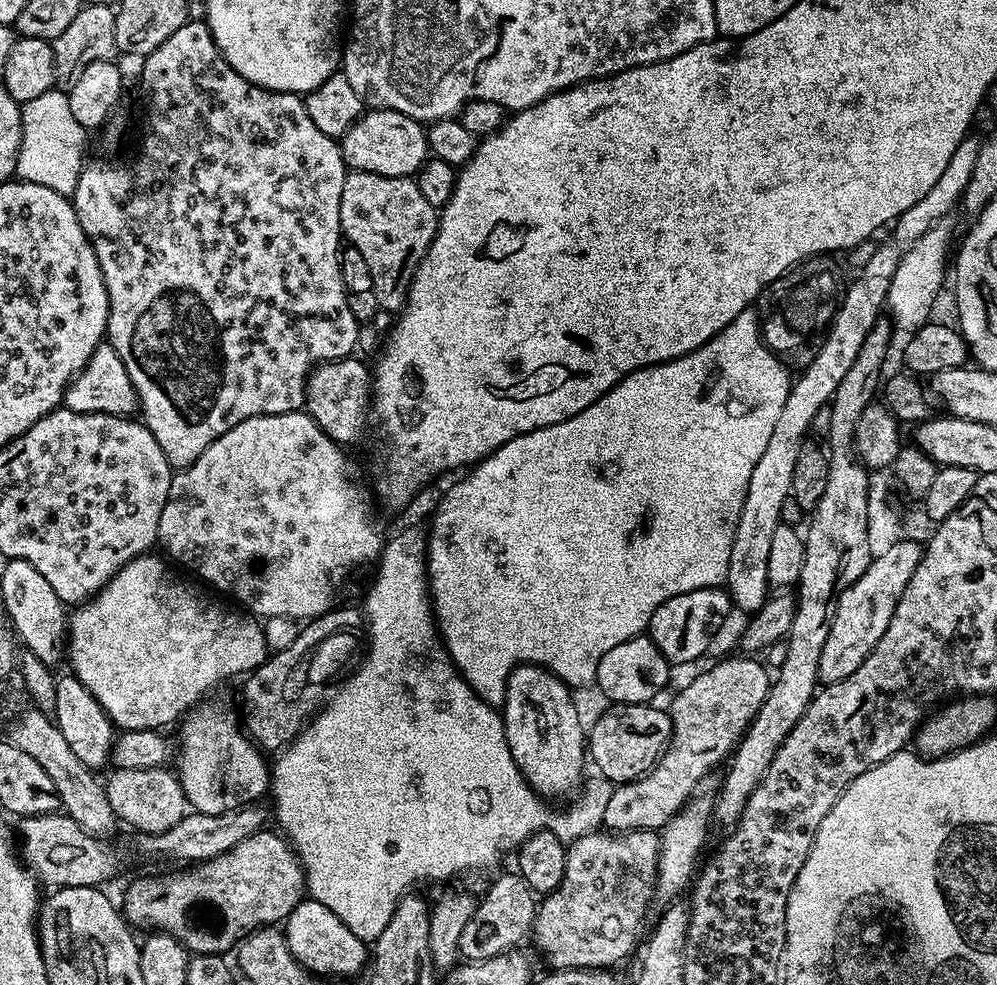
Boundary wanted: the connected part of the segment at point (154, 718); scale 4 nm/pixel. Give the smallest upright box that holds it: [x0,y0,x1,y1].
[66,555,270,730]

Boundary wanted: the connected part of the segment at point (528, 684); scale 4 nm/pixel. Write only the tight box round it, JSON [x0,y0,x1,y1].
[502,663,586,798]

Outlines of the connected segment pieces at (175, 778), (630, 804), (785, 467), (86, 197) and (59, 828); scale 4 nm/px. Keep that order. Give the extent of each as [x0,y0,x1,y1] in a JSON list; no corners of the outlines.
[[104,767,190,833],[603,655,770,833],[726,134,981,614],[70,19,361,470],[20,812,118,887]]

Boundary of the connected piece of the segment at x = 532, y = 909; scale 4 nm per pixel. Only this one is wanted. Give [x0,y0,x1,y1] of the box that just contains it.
[461,874,537,962]

